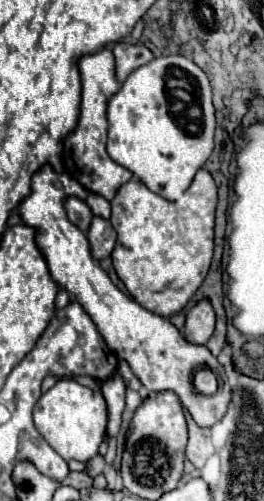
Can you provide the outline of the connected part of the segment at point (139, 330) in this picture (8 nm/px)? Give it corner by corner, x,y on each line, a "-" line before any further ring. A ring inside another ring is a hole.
42,165
32,175
30,187
30,195
24,197
16,209
22,217
22,223
36,229
34,239
48,263
52,279
66,291
74,293
76,301
92,317
106,345
116,353
118,359
124,359
130,365
132,373
142,381
142,385
156,393
174,391
180,397
184,409
190,411
190,415
200,427
212,427
216,421
220,421
230,403
230,385
226,381
224,367
218,363
218,359
204,345
186,341
182,333
166,317
146,311
134,299
124,295
92,257
86,235
68,221
64,201
68,197
88,197
88,191
70,175
56,173
50,165
-
202,367
212,369
218,377
218,391
214,395
198,393
192,383
194,371

